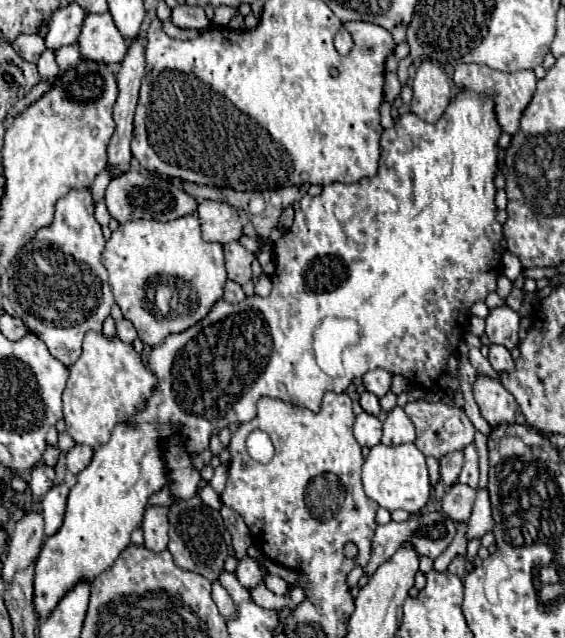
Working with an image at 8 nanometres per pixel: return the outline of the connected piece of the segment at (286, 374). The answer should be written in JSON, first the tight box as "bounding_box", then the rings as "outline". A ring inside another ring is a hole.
{"bounding_box":[34,88,504,618],"outline":[[[462,88],[454,100],[448,104],[448,108],[444,110],[442,118],[434,124],[420,120],[416,114],[408,112],[402,114],[396,124],[390,130],[382,132],[382,156],[380,156],[380,168],[378,174],[374,178],[356,182],[356,184],[330,184],[324,186],[320,196],[310,196],[306,194],[300,200],[300,210],[294,216],[294,224],[292,228],[280,238],[278,244],[274,244],[274,264],[276,270],[272,274],[272,292],[266,298],[260,296],[250,296],[244,298],[238,304],[230,304],[226,300],[218,300],[212,310],[208,312],[208,316],[200,322],[196,322],[194,326],[190,326],[188,330],[180,332],[180,334],[170,334],[162,346],[154,348],[150,358],[148,358],[148,370],[156,376],[156,388],[150,396],[150,400],[146,402],[144,410],[136,412],[130,420],[126,422],[118,422],[118,426],[114,428],[110,440],[100,446],[94,452],[92,462],[78,474],[76,484],[72,486],[70,494],[68,494],[68,504],[66,504],[66,518],[62,528],[50,536],[44,544],[44,548],[38,554],[38,564],[34,570],[34,606],[38,610],[38,614],[44,618],[52,612],[52,608],[60,602],[60,598],[78,582],[78,580],[94,580],[96,574],[102,574],[108,566],[114,564],[114,560],[118,558],[118,554],[130,544],[130,534],[142,526],[142,516],[148,504],[148,498],[158,492],[160,488],[164,488],[170,478],[164,466],[164,440],[174,438],[174,436],[182,436],[184,448],[190,456],[200,454],[202,450],[208,450],[210,446],[210,438],[214,434],[218,434],[222,428],[226,426],[238,426],[244,422],[250,422],[256,416],[256,402],[262,396],[270,396],[270,398],[278,398],[282,402],[292,402],[294,406],[304,406],[312,412],[320,410],[320,402],[322,396],[326,392],[344,392],[348,388],[348,384],[354,378],[360,378],[362,374],[366,374],[368,370],[374,368],[382,368],[390,374],[400,374],[404,376],[410,384],[424,388],[424,382],[428,386],[436,384],[434,380],[444,380],[440,384],[444,384],[448,388],[448,392],[460,392],[458,388],[458,374],[456,374],[456,366],[458,366],[458,340],[466,334],[468,328],[468,320],[470,320],[470,306],[478,300],[486,300],[488,292],[496,290],[496,280],[500,276],[500,260],[504,250],[500,248],[500,240],[502,240],[502,224],[498,224],[496,220],[496,204],[494,204],[494,196],[496,196],[496,186],[494,186],[494,176],[498,172],[498,138],[500,138],[502,130],[496,122],[496,110],[494,110],[494,98],[486,96],[486,94],[476,94],[474,90]],[[322,318],[352,318],[362,326],[362,336],[344,348],[344,374],[342,376],[328,376],[326,372],[322,372],[316,364],[316,356],[314,356],[314,348],[312,348],[312,334],[316,324],[320,324]]]}

